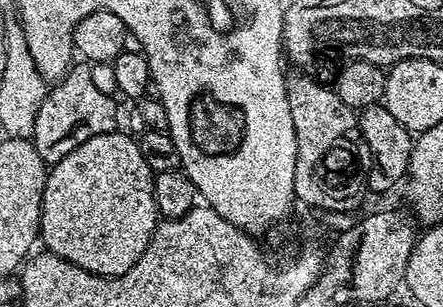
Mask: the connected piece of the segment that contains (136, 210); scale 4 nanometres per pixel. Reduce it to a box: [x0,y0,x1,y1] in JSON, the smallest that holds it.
[40,130,160,276]

